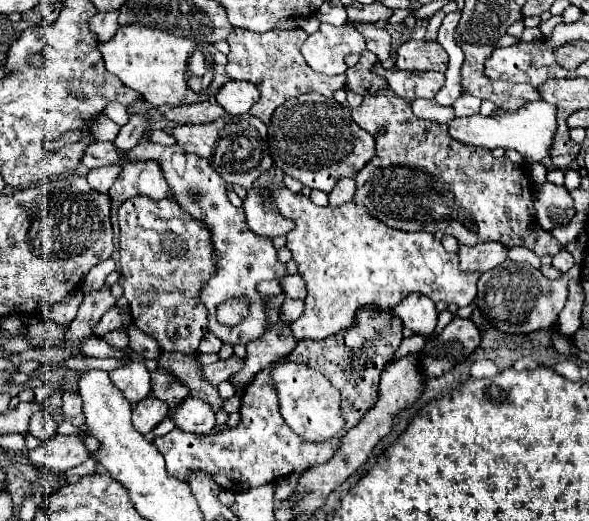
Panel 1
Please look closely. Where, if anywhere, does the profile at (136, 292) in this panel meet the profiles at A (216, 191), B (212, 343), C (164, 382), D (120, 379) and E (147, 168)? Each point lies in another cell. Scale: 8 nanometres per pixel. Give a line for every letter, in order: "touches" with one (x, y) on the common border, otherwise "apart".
A: touches (213, 256)
B: touches (200, 341)
C: apart
D: apart
E: touches (147, 196)

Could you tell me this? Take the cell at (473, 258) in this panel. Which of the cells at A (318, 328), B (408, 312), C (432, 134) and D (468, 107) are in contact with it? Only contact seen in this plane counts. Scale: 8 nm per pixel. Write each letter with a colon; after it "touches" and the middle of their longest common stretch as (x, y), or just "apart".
A: touches (461, 268)
B: apart
C: touches (485, 242)
D: apart

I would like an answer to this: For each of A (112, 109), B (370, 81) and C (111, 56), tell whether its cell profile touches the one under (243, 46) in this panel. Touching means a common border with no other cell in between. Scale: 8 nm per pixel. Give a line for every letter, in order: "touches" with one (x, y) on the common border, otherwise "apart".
A: apart
B: touches (345, 80)
C: touches (225, 67)

